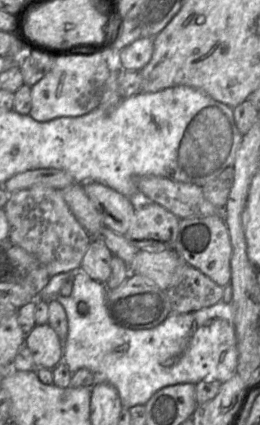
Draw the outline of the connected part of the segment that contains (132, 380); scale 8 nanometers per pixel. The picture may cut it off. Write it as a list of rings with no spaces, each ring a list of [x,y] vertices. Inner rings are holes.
[[[83,271],[74,274],[70,296],[57,295],[56,300],[63,306],[68,319],[68,336],[63,345],[63,361],[74,374],[80,368],[90,370],[94,384],[109,383],[118,391],[122,407],[130,409],[145,405],[160,389],[182,383],[197,384],[200,381],[225,382],[236,373],[238,363],[237,339],[234,325],[234,307],[222,300],[212,306],[189,313],[171,313],[151,329],[133,330],[115,324],[106,308],[105,284],[93,280]],[[84,302],[88,312],[81,314],[78,304]]]

